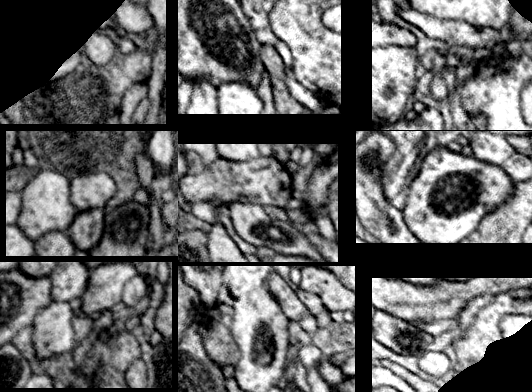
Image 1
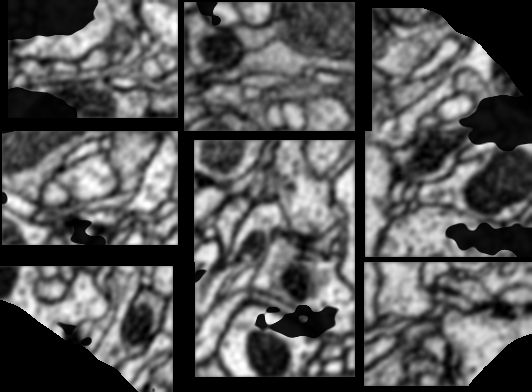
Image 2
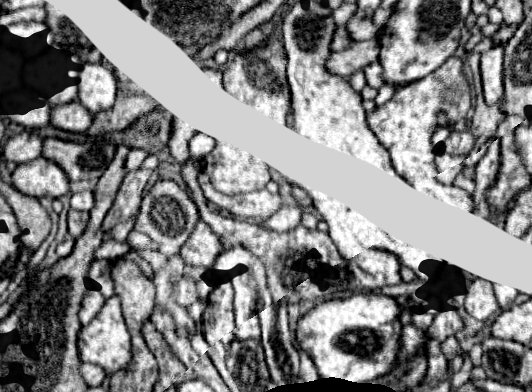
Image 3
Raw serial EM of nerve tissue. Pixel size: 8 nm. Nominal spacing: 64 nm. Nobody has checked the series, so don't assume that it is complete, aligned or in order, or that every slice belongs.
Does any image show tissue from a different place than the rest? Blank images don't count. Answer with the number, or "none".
none

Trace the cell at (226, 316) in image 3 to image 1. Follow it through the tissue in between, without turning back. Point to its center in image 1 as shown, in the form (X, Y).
(334, 293)

